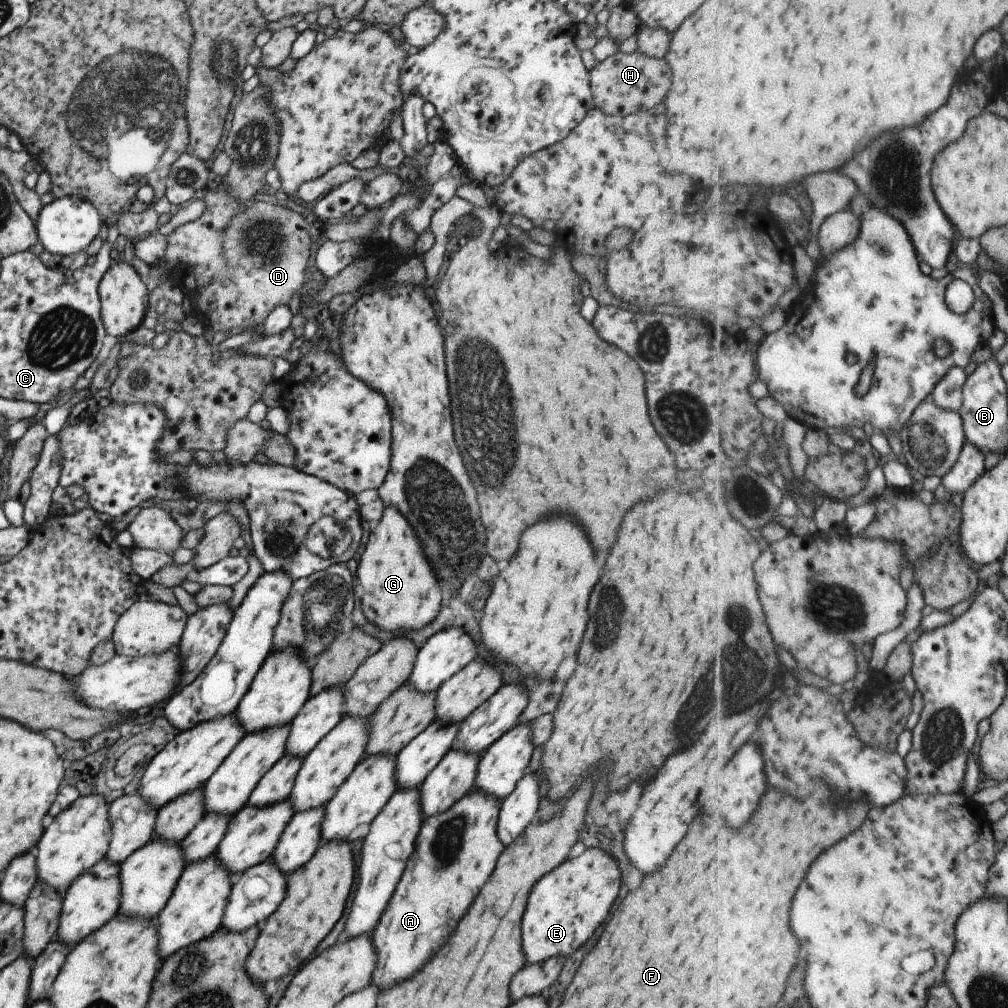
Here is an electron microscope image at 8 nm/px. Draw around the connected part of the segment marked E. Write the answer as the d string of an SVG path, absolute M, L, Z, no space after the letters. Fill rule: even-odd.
M587 848L577 858L569 858L545 874L531 888L521 920L521 950L527 962L541 962L557 954L569 956L591 938L617 896L619 868L615 862L607 851Z

